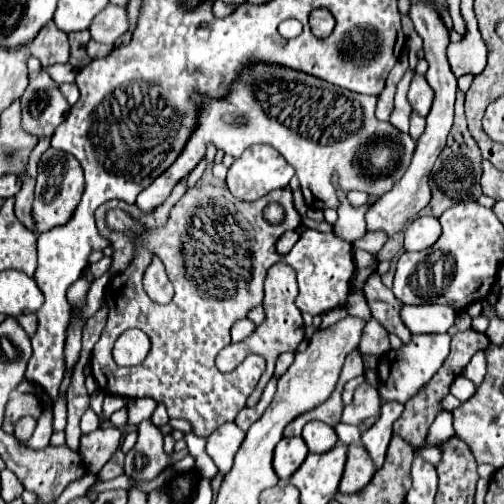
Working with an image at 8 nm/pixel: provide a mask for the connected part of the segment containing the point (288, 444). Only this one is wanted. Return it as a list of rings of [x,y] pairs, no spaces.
[[[290,437],[290,439],[282,439],[276,445],[274,451],[274,471],[280,479],[288,479],[306,459],[308,455],[308,447],[304,445],[302,437]]]

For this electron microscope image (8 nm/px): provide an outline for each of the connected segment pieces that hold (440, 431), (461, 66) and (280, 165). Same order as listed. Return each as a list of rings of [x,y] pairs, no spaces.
[[[444,411],[444,413],[440,413],[440,415],[436,417],[436,421],[434,421],[432,427],[430,427],[430,433],[428,433],[428,447],[446,441],[446,439],[452,437],[452,435],[454,435],[452,413],[450,413],[450,411]]]
[[[474,19],[474,31],[466,31],[464,39],[460,43],[448,45],[448,61],[452,67],[452,73],[456,77],[472,73],[474,77],[484,71],[486,65],[486,45],[480,37],[476,19]]]
[[[252,145],[248,147],[228,169],[228,189],[234,197],[238,197],[240,201],[256,201],[260,197],[264,197],[266,193],[274,191],[274,189],[284,189],[288,187],[290,179],[294,177],[294,169],[292,165],[288,165],[284,161],[284,157],[280,157],[280,153],[276,153],[274,147],[270,145]]]

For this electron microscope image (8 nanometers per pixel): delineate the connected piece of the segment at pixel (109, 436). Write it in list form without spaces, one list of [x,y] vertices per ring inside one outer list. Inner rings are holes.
[[[102,425],[96,431],[82,435],[80,455],[88,471],[98,475],[98,471],[112,459],[112,455],[120,447],[120,439],[122,439],[122,433],[114,425]]]

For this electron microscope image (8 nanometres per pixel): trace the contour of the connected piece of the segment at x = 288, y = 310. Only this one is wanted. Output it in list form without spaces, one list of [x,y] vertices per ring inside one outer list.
[[[276,263],[268,269],[266,273],[266,281],[264,281],[264,311],[266,311],[266,321],[256,327],[256,331],[240,341],[240,343],[230,343],[228,347],[224,347],[218,357],[216,357],[216,365],[221,372],[231,372],[233,371],[250,353],[256,353],[256,355],[262,355],[266,359],[266,371],[264,375],[260,377],[260,385],[256,385],[256,391],[248,397],[248,407],[254,407],[260,397],[262,397],[262,391],[268,383],[268,379],[274,375],[274,365],[276,365],[276,359],[280,353],[284,351],[292,351],[296,349],[302,339],[304,339],[304,323],[302,323],[302,313],[298,311],[298,307],[294,305],[294,299],[298,295],[298,287],[296,287],[296,273],[290,265],[286,263]]]

